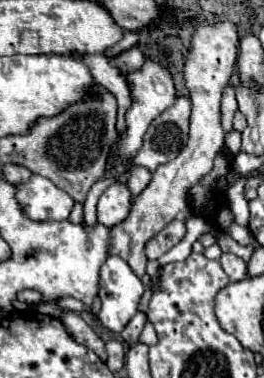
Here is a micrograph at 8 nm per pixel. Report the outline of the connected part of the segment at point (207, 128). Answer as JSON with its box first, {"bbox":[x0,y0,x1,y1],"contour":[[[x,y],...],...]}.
{"bbox":[110,23,238,277],"contour":[[[216,23],[216,25],[200,25],[194,29],[190,39],[190,51],[182,69],[186,89],[192,101],[190,115],[190,139],[186,147],[180,151],[176,159],[166,165],[160,165],[148,187],[134,199],[132,211],[120,225],[112,227],[110,235],[110,253],[120,255],[130,269],[142,277],[146,273],[146,255],[144,245],[150,237],[154,237],[162,227],[166,227],[172,219],[188,219],[192,215],[192,207],[186,201],[190,187],[200,183],[212,169],[214,157],[224,145],[224,129],[220,125],[220,99],[222,91],[228,85],[236,57],[238,57],[238,27],[234,23]]]}

